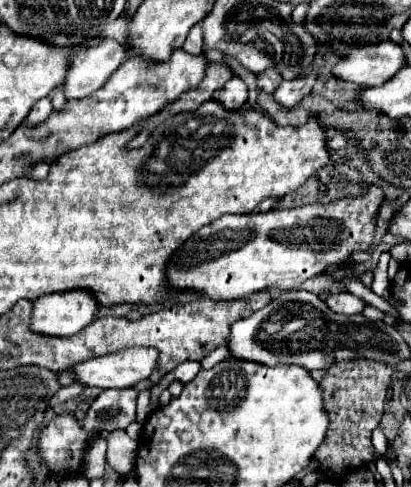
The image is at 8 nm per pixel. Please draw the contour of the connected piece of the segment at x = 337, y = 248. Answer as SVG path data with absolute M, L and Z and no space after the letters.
M362 182L360 196L348 196L328 204L304 204L266 214L228 214L198 230L168 262L168 278L174 288L202 292L216 300L246 298L266 288L298 288L304 280L346 264L354 254L374 244L378 210L384 190Z

